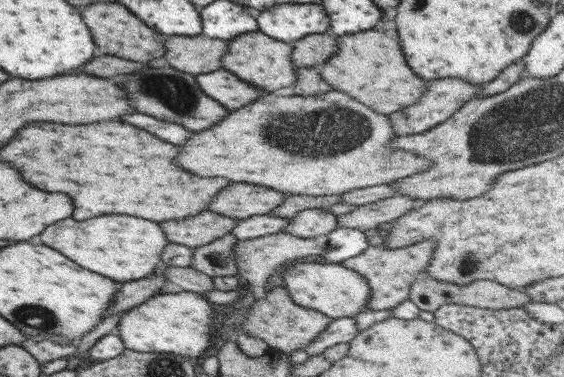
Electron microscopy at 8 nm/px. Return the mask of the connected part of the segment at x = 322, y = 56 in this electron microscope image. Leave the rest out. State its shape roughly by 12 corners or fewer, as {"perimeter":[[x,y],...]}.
{"perimeter":[[313,34],[291,42],[296,69],[323,64],[333,55],[333,36]]}

